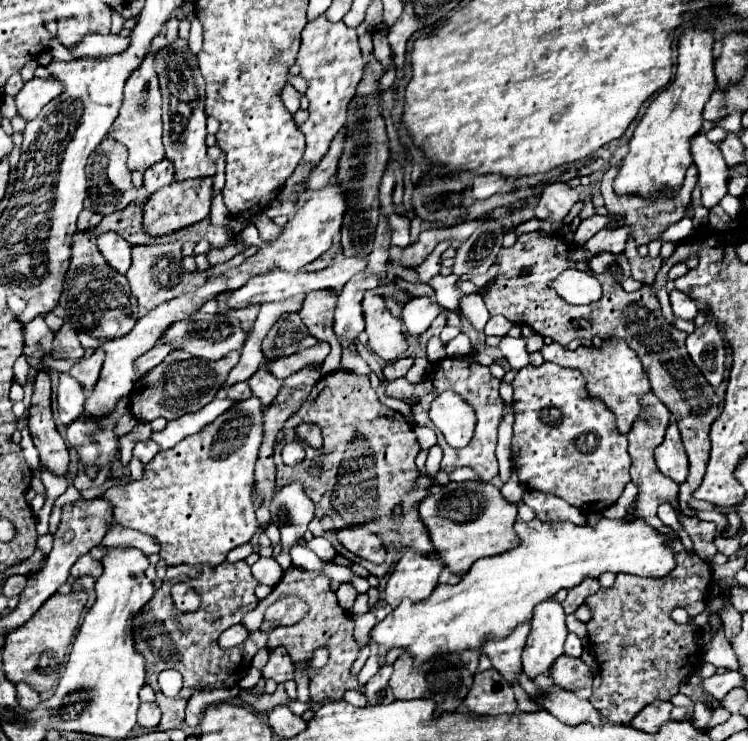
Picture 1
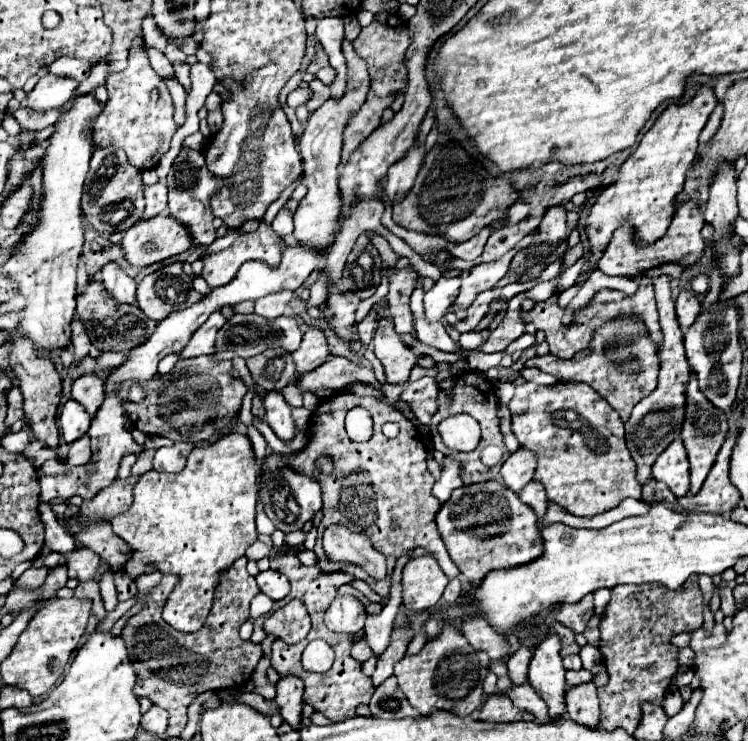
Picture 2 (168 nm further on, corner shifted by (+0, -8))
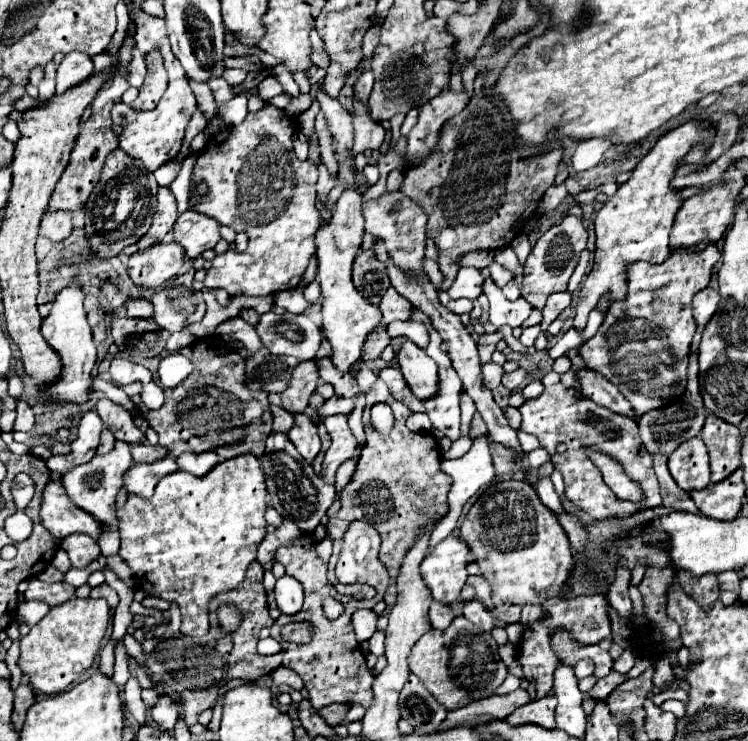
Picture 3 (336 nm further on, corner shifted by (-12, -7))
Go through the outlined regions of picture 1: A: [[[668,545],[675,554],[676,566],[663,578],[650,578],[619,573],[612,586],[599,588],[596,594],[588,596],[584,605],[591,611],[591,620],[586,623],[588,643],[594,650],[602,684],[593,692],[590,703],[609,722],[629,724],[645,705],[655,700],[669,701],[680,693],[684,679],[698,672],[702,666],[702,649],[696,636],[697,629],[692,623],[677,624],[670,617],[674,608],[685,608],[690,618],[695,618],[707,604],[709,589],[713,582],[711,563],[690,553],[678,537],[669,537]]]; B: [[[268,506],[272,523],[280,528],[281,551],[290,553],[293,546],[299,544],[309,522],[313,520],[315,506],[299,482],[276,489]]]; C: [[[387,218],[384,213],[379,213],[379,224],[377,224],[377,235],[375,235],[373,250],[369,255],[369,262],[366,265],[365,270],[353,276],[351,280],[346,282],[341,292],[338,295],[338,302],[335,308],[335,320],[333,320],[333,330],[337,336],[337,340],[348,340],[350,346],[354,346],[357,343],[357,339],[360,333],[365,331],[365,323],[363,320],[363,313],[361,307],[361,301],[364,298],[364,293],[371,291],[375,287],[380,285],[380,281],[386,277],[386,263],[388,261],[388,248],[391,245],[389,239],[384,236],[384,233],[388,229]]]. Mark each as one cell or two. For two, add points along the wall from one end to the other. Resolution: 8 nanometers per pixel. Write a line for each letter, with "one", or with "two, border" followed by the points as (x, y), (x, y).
A: one
B: one
C: one

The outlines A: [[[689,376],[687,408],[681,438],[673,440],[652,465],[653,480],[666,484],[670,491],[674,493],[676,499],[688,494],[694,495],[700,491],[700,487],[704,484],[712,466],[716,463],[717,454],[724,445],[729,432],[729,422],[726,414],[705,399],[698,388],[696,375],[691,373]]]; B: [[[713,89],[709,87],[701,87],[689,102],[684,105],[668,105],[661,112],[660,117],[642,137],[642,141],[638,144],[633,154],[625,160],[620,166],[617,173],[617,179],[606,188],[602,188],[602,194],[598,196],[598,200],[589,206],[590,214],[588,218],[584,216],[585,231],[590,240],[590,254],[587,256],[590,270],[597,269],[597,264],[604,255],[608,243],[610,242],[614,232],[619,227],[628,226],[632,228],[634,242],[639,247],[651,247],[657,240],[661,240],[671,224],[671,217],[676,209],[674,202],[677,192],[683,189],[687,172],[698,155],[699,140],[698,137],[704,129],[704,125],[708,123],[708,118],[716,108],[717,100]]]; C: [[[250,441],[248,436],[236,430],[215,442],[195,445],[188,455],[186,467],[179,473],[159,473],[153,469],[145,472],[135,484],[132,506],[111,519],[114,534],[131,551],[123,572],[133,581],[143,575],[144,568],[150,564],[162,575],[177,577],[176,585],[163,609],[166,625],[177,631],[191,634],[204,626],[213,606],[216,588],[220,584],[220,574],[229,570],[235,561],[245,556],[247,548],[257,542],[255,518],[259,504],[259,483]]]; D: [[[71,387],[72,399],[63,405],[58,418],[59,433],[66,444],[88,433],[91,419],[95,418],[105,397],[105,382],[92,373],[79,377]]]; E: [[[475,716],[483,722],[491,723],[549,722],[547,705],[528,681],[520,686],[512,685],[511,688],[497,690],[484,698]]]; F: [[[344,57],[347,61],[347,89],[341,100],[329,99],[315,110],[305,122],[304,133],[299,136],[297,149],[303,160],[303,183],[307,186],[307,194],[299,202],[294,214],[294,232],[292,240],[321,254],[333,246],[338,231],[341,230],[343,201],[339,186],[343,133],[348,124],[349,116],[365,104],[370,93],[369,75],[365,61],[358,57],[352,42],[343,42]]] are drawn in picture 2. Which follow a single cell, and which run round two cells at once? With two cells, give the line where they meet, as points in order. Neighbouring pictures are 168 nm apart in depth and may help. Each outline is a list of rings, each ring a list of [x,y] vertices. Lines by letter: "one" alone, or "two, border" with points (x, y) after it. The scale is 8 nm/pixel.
A: two, border (681, 438), (689, 463), (690, 482), (688, 493)
B: one
C: one
D: two, border (72, 399), (84, 408), (90, 419)
E: two, border (496, 693), (505, 695), (515, 705), (529, 711), (535, 720)
F: one

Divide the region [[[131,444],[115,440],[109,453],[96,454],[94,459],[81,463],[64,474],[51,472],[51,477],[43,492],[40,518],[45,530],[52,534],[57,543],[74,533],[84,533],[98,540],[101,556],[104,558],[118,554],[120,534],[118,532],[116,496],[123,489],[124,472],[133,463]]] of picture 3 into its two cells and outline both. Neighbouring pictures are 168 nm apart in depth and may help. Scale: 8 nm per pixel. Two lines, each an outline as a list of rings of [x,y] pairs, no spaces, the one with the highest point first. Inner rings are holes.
[[[115,440],[113,449],[109,453],[96,454],[94,459],[86,463],[81,463],[77,467],[61,474],[61,484],[63,484],[66,495],[73,505],[80,507],[83,511],[93,515],[100,524],[105,526],[104,533],[99,535],[98,543],[101,550],[101,556],[104,558],[112,557],[118,554],[120,550],[120,534],[118,532],[117,507],[115,507],[116,496],[123,489],[124,472],[128,471],[133,463],[131,444]]]
[[[51,472],[43,492],[40,518],[45,530],[48,530],[59,544],[74,533],[84,533],[97,540],[105,529],[93,515],[73,505],[61,484],[61,474],[55,472]]]

